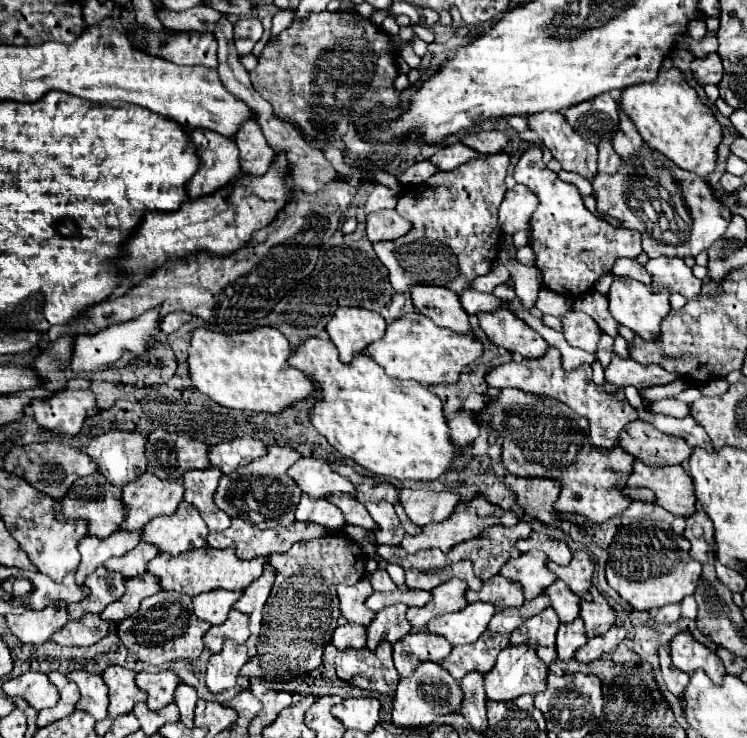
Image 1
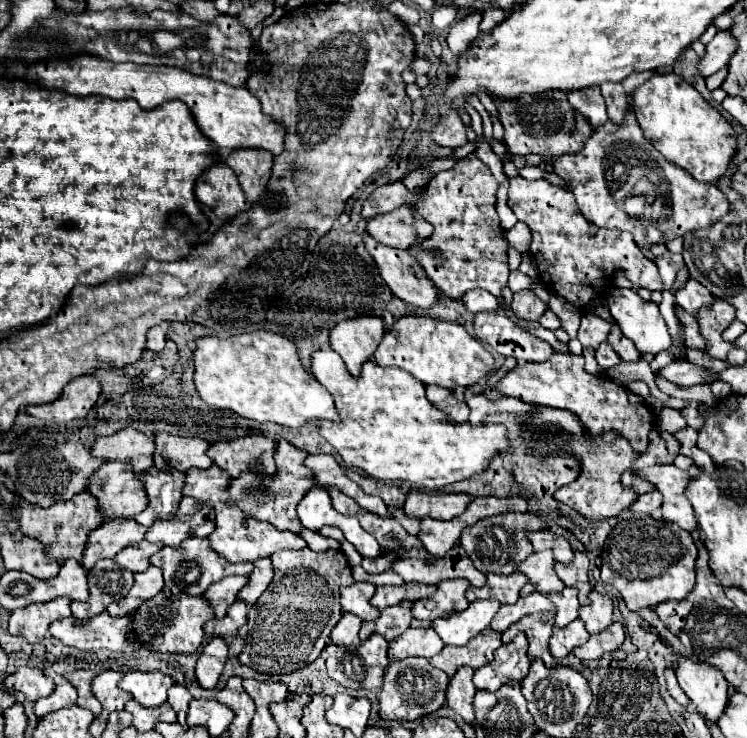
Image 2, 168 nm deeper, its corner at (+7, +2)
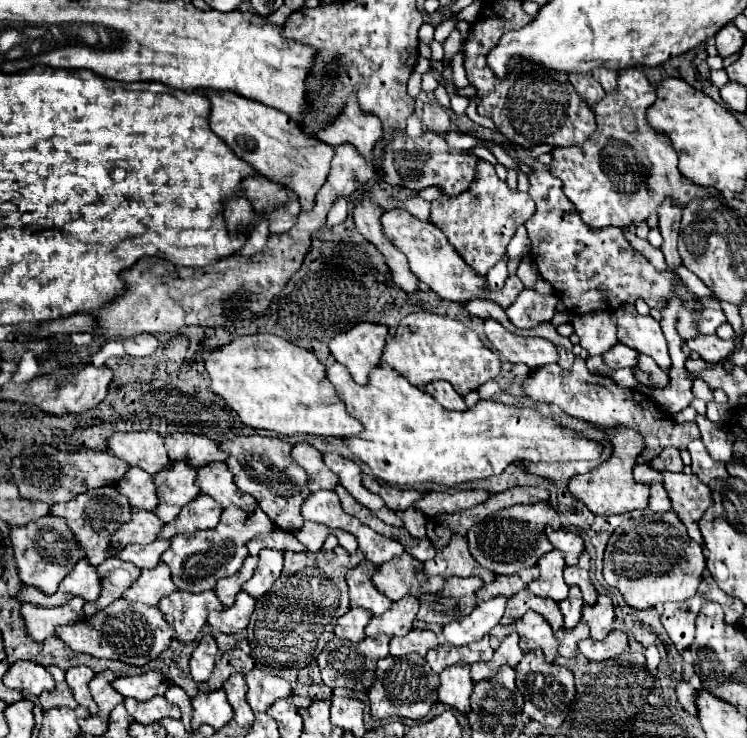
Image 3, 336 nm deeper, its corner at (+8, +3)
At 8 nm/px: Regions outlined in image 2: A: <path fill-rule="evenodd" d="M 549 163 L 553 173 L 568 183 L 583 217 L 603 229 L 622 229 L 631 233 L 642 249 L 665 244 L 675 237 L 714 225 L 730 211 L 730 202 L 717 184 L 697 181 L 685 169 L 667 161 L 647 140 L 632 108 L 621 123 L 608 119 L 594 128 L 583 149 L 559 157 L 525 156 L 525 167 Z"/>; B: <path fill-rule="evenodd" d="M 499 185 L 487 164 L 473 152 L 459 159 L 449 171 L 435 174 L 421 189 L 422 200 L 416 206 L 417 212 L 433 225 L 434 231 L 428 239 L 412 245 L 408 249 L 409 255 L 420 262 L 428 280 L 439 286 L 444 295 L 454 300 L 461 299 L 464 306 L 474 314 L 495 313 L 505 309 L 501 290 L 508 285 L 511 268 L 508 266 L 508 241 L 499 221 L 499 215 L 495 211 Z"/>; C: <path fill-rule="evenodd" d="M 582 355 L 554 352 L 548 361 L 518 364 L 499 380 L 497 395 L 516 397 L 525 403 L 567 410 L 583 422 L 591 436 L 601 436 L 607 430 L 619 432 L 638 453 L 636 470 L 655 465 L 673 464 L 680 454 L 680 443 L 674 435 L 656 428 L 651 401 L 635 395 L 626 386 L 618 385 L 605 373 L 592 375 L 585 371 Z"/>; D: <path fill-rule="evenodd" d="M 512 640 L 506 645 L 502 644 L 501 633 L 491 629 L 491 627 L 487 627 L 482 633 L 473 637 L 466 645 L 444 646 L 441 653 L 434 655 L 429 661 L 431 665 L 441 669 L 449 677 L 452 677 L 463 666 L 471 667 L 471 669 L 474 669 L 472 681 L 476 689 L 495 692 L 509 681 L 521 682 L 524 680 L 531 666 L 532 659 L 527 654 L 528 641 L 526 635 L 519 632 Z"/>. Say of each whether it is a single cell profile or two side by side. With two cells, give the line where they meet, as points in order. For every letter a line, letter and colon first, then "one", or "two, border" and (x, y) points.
A: one
B: two, border (461, 299), (471, 288), (480, 287), (489, 292), (498, 301), (501, 308)
C: two, border (655, 427), (649, 432), (646, 450), (638, 454)
D: two, border (502, 644), (493, 653), (490, 662), (474, 670)

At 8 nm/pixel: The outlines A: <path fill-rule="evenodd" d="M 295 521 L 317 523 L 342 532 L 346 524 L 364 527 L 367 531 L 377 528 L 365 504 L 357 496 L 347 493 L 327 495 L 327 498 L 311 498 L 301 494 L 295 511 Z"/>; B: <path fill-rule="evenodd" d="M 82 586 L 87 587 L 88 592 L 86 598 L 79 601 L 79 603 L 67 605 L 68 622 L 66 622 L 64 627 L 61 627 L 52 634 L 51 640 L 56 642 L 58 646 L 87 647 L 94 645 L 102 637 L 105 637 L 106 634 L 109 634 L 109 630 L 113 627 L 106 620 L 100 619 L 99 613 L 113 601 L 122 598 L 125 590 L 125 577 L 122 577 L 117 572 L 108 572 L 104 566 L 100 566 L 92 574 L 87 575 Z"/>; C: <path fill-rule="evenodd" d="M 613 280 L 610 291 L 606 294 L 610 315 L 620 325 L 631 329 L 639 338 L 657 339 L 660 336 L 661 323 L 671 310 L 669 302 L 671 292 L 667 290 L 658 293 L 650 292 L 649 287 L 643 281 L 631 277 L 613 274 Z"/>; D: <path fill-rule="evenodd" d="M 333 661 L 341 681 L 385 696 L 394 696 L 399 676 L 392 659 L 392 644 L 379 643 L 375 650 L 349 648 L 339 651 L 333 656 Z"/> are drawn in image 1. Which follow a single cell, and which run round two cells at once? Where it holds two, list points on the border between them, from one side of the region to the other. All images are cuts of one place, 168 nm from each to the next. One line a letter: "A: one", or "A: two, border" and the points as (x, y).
A: two, border (326, 499), (329, 499), (338, 507), (347, 523)
B: two, border (98, 614), (85, 613), (77, 618), (69, 618)
C: one
D: one

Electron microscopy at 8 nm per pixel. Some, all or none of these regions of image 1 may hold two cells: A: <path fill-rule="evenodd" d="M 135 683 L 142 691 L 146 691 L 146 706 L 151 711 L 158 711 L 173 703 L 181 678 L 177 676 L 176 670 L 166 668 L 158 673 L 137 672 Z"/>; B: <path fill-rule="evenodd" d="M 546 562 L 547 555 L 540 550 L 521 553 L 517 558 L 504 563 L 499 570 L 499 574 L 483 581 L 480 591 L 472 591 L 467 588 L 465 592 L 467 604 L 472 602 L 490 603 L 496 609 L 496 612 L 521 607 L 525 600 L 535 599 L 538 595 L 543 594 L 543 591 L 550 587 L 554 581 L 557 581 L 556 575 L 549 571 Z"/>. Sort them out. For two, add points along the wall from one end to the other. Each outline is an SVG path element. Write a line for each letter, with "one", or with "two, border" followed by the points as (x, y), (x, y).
A: one
B: two, border (499, 573), (505, 578), (513, 579), (520, 586), (524, 600)

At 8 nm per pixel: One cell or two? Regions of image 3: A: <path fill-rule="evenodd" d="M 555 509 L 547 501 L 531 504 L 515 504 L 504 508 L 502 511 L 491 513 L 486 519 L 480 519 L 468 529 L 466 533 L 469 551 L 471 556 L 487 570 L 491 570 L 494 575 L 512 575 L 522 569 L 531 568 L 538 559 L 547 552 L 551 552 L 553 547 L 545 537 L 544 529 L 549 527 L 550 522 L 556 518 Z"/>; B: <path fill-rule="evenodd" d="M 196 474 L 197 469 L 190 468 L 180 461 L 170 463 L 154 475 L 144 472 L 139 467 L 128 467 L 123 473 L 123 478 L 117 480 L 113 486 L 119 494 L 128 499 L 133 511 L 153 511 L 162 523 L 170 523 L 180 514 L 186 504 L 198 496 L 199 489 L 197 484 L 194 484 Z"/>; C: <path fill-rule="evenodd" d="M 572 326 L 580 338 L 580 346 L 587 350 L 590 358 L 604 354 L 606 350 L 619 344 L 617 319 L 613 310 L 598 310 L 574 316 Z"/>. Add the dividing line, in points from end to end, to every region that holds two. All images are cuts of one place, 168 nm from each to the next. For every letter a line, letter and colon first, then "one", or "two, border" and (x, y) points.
A: one
B: two, border (153, 475), (152, 479), (157, 500), (153, 510)
C: one

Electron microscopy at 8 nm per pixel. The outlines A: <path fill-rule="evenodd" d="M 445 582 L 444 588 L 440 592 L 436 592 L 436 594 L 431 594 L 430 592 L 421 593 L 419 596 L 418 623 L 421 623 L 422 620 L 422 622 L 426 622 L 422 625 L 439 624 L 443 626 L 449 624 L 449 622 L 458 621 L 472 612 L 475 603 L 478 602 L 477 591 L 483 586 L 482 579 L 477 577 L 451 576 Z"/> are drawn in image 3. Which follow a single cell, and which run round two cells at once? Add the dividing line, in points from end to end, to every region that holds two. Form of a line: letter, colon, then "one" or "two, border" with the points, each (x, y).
A: one

